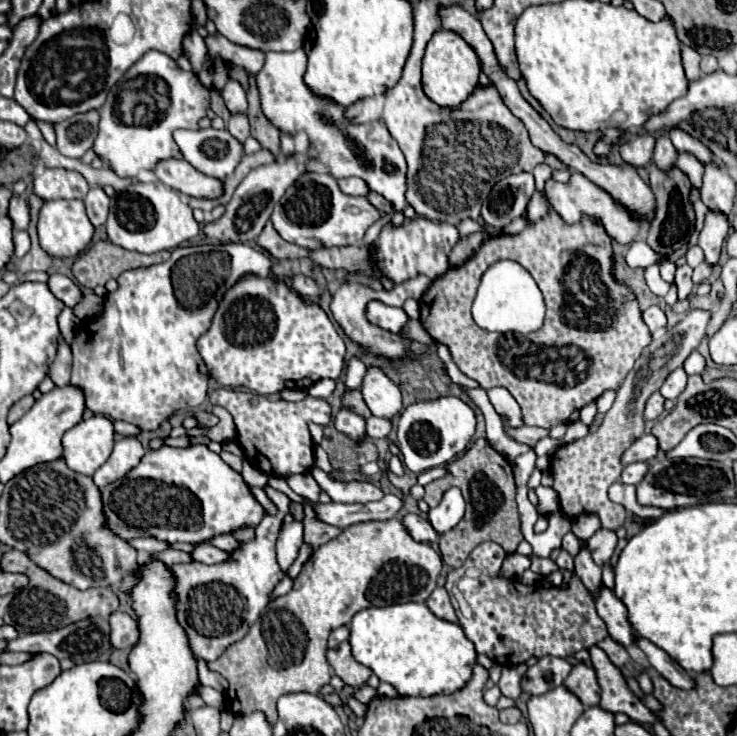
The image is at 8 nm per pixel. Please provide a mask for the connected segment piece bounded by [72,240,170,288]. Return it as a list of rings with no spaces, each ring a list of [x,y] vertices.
[[[108,240],[94,242],[84,254],[80,254],[72,264],[72,274],[84,288],[104,286],[110,278],[118,278],[120,272],[140,266],[152,266],[170,258],[168,250],[156,254],[140,254],[124,250]]]

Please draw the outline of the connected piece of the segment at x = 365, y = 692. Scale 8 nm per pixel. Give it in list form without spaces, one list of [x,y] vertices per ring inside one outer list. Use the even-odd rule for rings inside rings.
[[[360,686],[360,688],[356,688],[356,692],[352,694],[352,698],[356,698],[356,700],[360,700],[362,704],[368,704],[372,698],[376,696],[376,690],[374,688],[370,688],[370,686]]]

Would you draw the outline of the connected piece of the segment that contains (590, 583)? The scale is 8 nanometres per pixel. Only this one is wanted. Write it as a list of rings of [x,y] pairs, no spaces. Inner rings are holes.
[[[586,546],[580,548],[580,552],[574,556],[574,572],[580,576],[580,580],[584,582],[584,586],[596,594],[596,590],[600,588],[600,582],[602,582],[602,570],[600,566],[596,566],[592,562],[592,556],[590,556],[590,550]]]

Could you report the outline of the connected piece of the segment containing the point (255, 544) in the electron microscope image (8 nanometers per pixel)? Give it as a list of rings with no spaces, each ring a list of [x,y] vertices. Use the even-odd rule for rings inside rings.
[[[264,486],[264,492],[274,502],[278,512],[264,512],[264,518],[254,528],[254,540],[240,542],[238,548],[228,552],[228,562],[212,566],[200,562],[168,566],[174,576],[176,620],[188,634],[188,644],[192,652],[204,658],[206,662],[216,660],[230,644],[246,636],[250,624],[258,620],[262,608],[270,602],[270,592],[284,578],[284,572],[276,562],[274,544],[282,526],[282,518],[288,514],[290,498],[274,490],[272,486]]]

